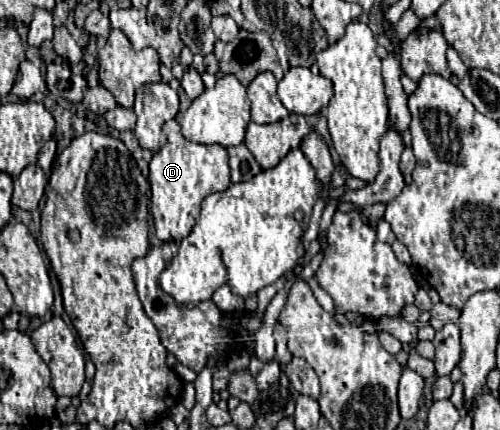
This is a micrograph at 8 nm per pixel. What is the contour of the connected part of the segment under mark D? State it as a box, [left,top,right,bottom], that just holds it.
[151,121,231,241]

